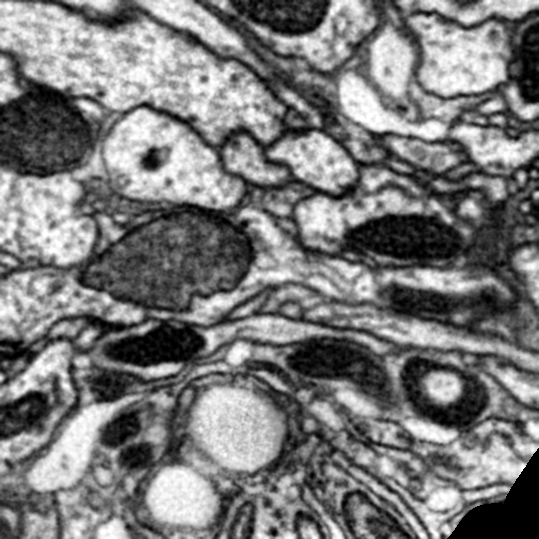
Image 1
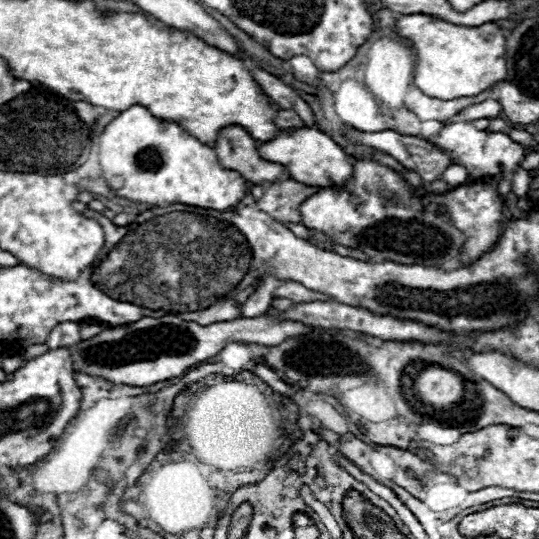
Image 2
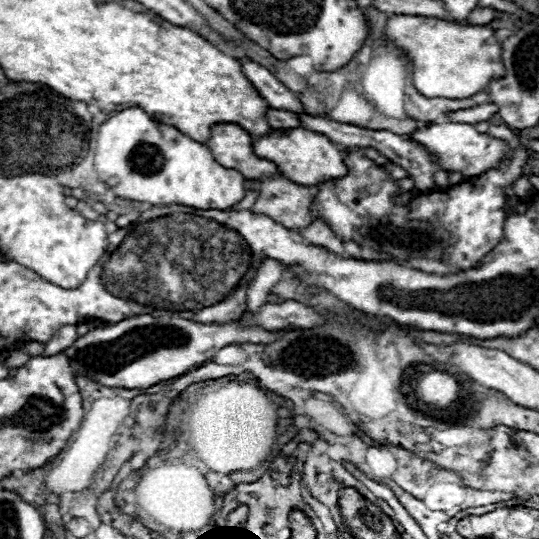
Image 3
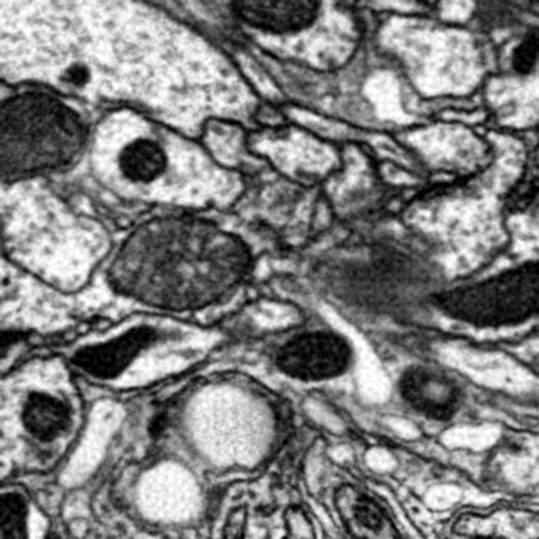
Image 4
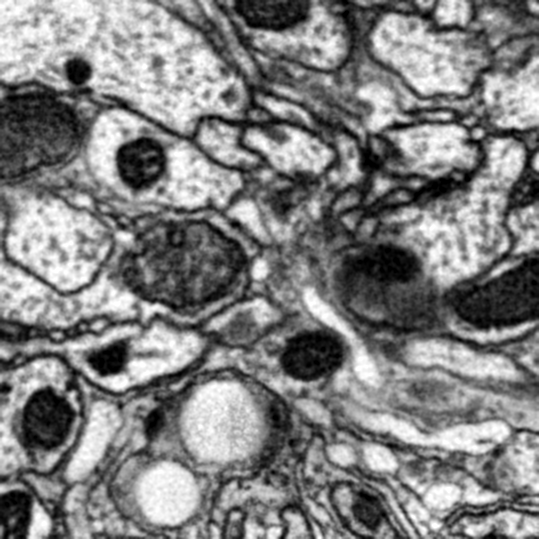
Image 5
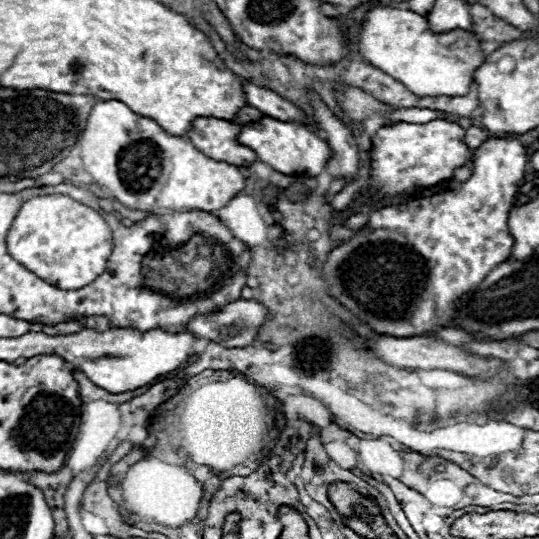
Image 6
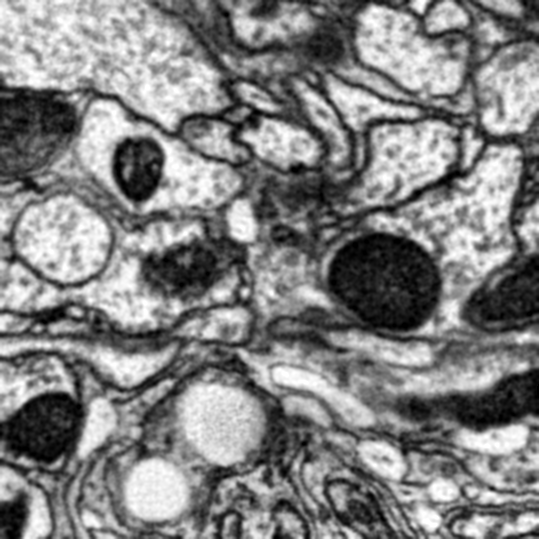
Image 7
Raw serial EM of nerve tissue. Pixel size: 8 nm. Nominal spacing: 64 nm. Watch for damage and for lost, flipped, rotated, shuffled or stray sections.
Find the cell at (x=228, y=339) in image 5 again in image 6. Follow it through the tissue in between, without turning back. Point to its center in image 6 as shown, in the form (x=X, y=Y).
(x=236, y=326)

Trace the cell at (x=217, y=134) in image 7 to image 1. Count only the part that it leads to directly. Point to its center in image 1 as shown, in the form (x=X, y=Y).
(x=243, y=156)

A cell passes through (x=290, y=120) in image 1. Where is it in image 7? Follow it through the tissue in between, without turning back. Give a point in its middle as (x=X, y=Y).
(x=241, y=114)

